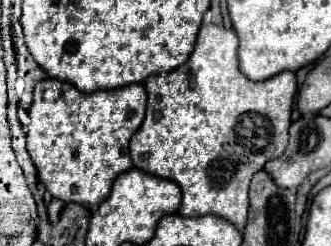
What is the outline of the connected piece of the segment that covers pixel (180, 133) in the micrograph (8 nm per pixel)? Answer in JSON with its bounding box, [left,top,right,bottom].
[129,24,297,230]

